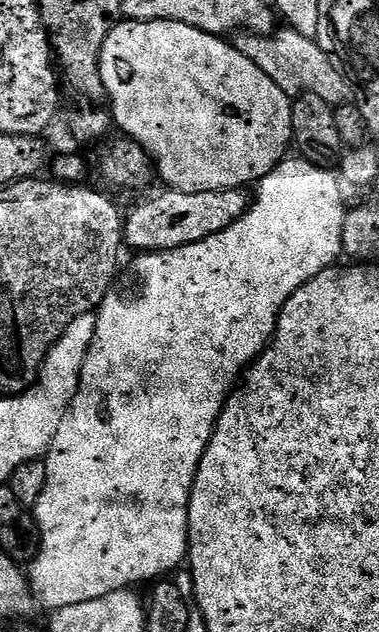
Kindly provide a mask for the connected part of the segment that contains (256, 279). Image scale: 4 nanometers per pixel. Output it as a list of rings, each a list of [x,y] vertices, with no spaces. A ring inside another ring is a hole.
[[[287,157],[276,169],[272,169],[272,173],[268,173],[261,179],[256,190],[253,192],[250,208],[238,221],[228,225],[228,229],[212,237],[204,237],[204,241],[184,245],[180,249],[139,254],[135,258],[138,260],[134,263],[134,275],[138,278],[138,292],[126,296],[121,295],[118,289],[111,289],[98,306],[96,333],[82,366],[78,392],[70,402],[69,409],[64,413],[60,421],[60,429],[56,429],[56,437],[50,442],[50,450],[44,456],[47,483],[40,493],[38,503],[32,508],[36,529],[40,533],[40,545],[34,562],[29,564],[28,578],[41,606],[43,603],[44,606],[50,607],[49,609],[67,607],[76,605],[80,601],[92,601],[104,593],[133,588],[138,585],[134,583],[142,583],[145,579],[158,581],[169,576],[181,564],[178,563],[181,559],[183,562],[187,558],[190,541],[188,533],[190,490],[200,461],[204,457],[204,449],[208,449],[208,441],[212,437],[214,426],[218,424],[224,405],[238,386],[243,371],[265,351],[270,340],[273,339],[278,318],[288,297],[292,297],[296,289],[312,281],[312,277],[324,273],[324,269],[335,266],[343,258],[342,234],[348,207],[347,204],[342,204],[344,187],[335,172],[333,175],[330,169],[312,163],[308,159]]]

